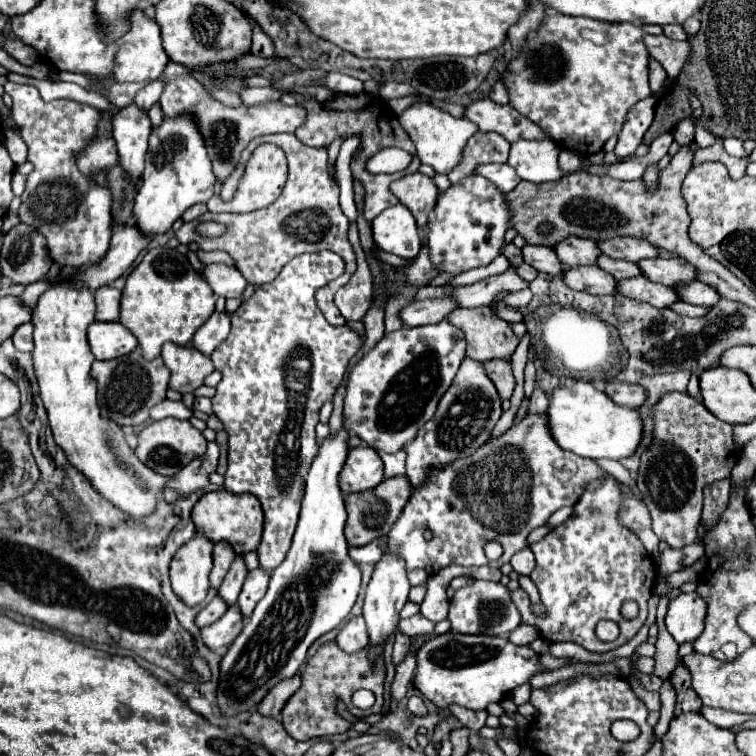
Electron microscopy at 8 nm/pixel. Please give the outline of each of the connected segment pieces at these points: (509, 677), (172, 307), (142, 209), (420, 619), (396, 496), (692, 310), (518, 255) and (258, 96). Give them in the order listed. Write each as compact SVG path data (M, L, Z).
M446 632L432 636L416 652L414 688L422 692L438 708L458 704L470 710L484 710L490 702L500 702L516 686L526 684L532 674L544 670L538 662L538 654L528 646L514 646L506 636L484 634L456 634Z
M154 248L148 250L142 262L130 272L126 286L122 290L122 310L120 310L120 322L138 338L142 356L146 360L152 360L160 356L160 348L164 342L174 342L178 346L188 346L194 332L212 316L214 312L216 296L212 294L212 288L198 276L198 272L190 266L188 258L172 248Z
M190 116L164 118L162 126L150 134L142 186L134 198L134 224L142 228L144 236L168 232L190 206L210 200L214 194L214 182L212 162L208 160L196 122Z
M416 614L408 620L402 620L398 624L398 628L406 634L406 636L420 636L420 634L432 634L434 632L434 622L430 622L428 618L424 618L422 614Z
M394 476L380 482L376 488L358 492L358 494L346 494L346 510L348 510L348 522L346 522L346 540L350 546L364 546L376 538L382 538L390 532L394 522L398 520L400 512L404 510L408 498L412 494L412 484L406 480L406 476Z
M676 302L672 304L672 310L678 312L680 316L704 316L708 312L706 306L692 306L692 304L684 304L684 302Z
M512 242L502 248L502 254L508 258L508 262L510 262L512 266L520 266L520 264L522 264L522 250L516 248Z
M244 88L244 92L240 94L240 100L246 106L256 106L260 104L260 100L280 100L284 92L272 90L272 88Z

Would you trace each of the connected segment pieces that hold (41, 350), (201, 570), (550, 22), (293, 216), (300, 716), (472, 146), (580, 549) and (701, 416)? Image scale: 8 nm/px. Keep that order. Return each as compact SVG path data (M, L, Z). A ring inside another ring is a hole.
M68 284L46 290L32 312L34 370L56 444L60 444L68 460L88 476L90 484L100 492L102 498L140 518L154 510L156 494L164 490L168 478L144 466L136 458L134 450L128 448L122 428L116 422L100 416L100 408L96 404L96 382L90 376L94 354L90 352L86 340L86 328L92 322L94 296L90 290L68 288Z
M196 534L172 558L170 582L174 594L188 606L202 604L210 590L208 582L210 570L212 570L212 544L202 534Z
M546 14L534 38L526 38L522 52L506 66L500 82L508 90L512 108L540 126L540 130L560 148L574 150L582 158L588 158L600 152L610 136L620 132L628 108L638 100L652 96L648 86L648 50L644 44L644 30L630 22L610 24L592 18Z
M270 134L260 136L250 142L250 146L242 152L242 160L232 176L242 176L246 162L250 160L256 146L264 142L274 142L278 148L284 150L288 158L288 186L284 186L282 194L274 204L268 208L262 208L260 214L244 214L238 222L220 222L226 226L224 236L218 238L202 238L196 232L198 222L186 222L176 232L176 238L182 244L196 242L202 250L224 250L232 256L234 264L238 264L238 270L244 274L248 284L260 286L266 282L272 282L278 272L298 254L304 252L318 252L318 250L330 250L344 258L346 272L340 276L340 286L326 286L324 288L324 302L318 302L324 318L332 324L344 324L346 320L340 316L340 310L334 304L334 294L338 288L342 288L352 274L356 272L356 254L348 242L348 218L340 210L338 192L340 188L330 180L328 176L328 152L324 148L310 148L302 144L294 134Z
M326 642L320 646L320 650L308 660L306 670L302 672L302 686L300 690L286 702L284 710L282 710L282 726L286 728L286 732L294 738L294 740L312 740L312 738L320 738L320 736L332 736L332 734L342 734L346 732L352 722L344 720L338 712L336 712L336 700L344 700L346 708L350 714L354 716L370 716L370 714L378 714L384 706L384 678L386 678L386 670L384 670L384 660L380 658L374 666L370 666L368 660L368 648L354 652L354 654L346 654L340 652L340 648L336 648L336 642ZM360 688L372 690L376 696L376 702L370 710L358 710L352 704L352 694Z
M478 131L466 144L464 162L456 170L452 170L448 178L452 184L458 184L458 180L470 176L472 168L476 168L478 164L488 164L488 162L506 164L508 152L510 152L510 142L506 138L495 132Z
M612 476L594 480L574 504L574 512L556 528L552 528L530 550L536 556L536 568L530 578L540 590L540 598L548 610L546 618L536 618L530 610L530 600L524 590L512 590L512 602L522 614L522 624L536 626L540 636L548 642L572 640L584 646L588 652L608 652L626 644L646 622L648 598L656 584L656 566L640 542L640 538L620 524L624 492L622 484ZM610 590L610 600L606 592ZM626 600L638 602L638 616L626 620L620 608ZM600 620L614 620L620 626L620 636L614 642L602 642L596 638L594 628Z
M666 392L654 404L652 420L654 438L640 456L636 482L650 510L654 534L668 546L682 548L698 538L704 486L728 478L742 448L734 442L734 426L718 420L688 392Z

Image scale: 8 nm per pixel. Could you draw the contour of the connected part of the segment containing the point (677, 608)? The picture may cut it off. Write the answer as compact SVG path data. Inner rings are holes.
M678 594L670 600L666 614L666 628L678 644L694 642L704 630L706 618L706 602L696 594Z

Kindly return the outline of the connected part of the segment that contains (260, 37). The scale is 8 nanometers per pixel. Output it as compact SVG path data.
M252 20L252 24L254 24L254 36L252 36L254 44L252 44L250 52L256 56L262 56L262 58L272 58L274 56L274 44L272 44L270 36L266 36L254 20Z

